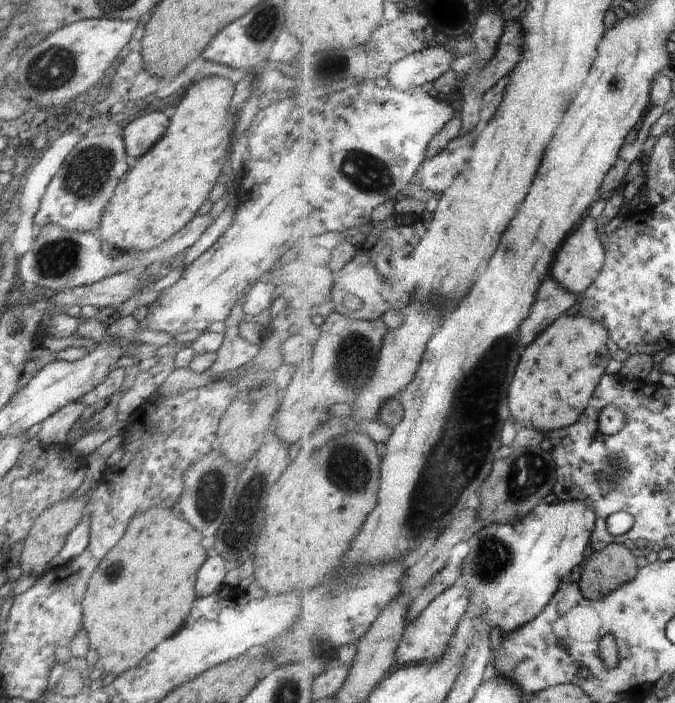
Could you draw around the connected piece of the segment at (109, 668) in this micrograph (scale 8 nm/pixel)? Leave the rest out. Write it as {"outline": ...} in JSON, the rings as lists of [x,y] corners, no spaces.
{"outline":[[[148,508],[130,520],[122,540],[114,545],[100,561],[90,577],[84,600],[83,628],[88,635],[89,648],[98,656],[98,667],[104,674],[118,676],[130,668],[136,668],[144,656],[152,652],[160,642],[170,638],[182,628],[186,614],[190,614],[192,602],[196,600],[194,582],[198,568],[206,562],[208,550],[202,546],[202,536],[194,530],[175,509]]]}

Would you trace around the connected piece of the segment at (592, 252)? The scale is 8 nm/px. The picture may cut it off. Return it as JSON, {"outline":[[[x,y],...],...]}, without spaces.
{"outline":[[[588,220],[586,224],[582,224],[582,228],[578,228],[574,232],[574,236],[569,236],[560,252],[560,258],[554,266],[554,276],[556,280],[568,289],[569,292],[574,292],[579,298],[582,298],[584,293],[597,282],[597,278],[602,271],[605,270],[607,255],[605,242],[602,236],[598,236],[598,228],[594,220]]]}

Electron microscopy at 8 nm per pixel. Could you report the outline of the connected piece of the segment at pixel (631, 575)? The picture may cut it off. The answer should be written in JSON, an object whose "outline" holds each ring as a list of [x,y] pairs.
{"outline":[[[614,543],[602,552],[596,551],[582,569],[580,580],[583,593],[590,600],[600,600],[620,590],[638,578],[641,568],[633,549]]]}

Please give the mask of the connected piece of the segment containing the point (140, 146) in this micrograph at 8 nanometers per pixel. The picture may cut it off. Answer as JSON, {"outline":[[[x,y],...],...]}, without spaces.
{"outline":[[[163,111],[150,112],[130,122],[120,135],[128,158],[144,156],[164,136],[168,125],[169,118]]]}

